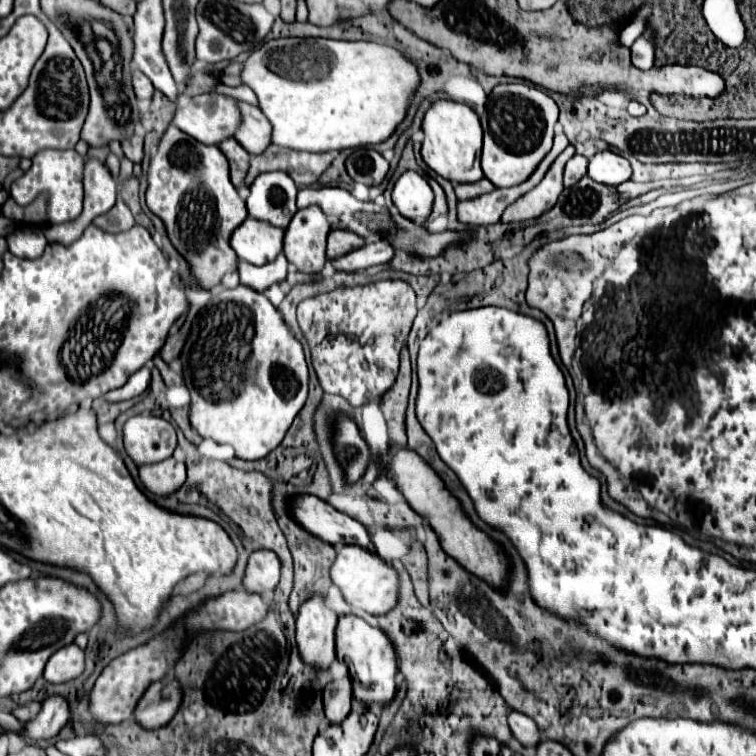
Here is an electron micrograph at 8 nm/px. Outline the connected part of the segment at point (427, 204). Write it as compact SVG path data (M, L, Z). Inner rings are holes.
M405 170L393 186L393 202L409 220L425 220L433 206L433 190L415 170Z

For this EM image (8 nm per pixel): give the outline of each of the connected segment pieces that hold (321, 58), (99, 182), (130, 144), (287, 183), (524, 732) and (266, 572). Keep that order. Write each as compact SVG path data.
M289 36L265 40L255 48L243 62L241 82L255 92L261 112L271 122L271 144L305 152L329 152L387 140L405 118L407 102L417 88L417 70L401 52L383 44Z
M97 158L85 160L83 184L85 184L85 206L81 216L99 216L113 208L117 200L117 182L103 162L99 162Z
M133 134L131 138L121 142L121 148L131 162L141 162L141 158L143 158L143 138L141 136Z
M263 172L249 186L249 216L287 228L297 212L297 186L285 172Z
M511 710L509 712L509 728L513 732L513 736L523 744L523 746L535 746L537 740L541 740L541 734L537 730L537 726L533 724L533 720L521 712Z
M257 550L249 556L243 588L255 594L269 594L281 580L281 560L271 550Z

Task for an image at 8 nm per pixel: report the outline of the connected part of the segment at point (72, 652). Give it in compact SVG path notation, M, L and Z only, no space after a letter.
M77 644L59 648L47 662L43 678L53 684L69 682L83 672L83 650Z

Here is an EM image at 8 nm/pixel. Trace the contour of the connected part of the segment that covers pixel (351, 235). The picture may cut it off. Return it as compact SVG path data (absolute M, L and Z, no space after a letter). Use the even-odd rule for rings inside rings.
M331 230L329 236L327 236L327 260L333 260L333 258L339 258L341 254L347 254L351 252L353 248L359 248L363 242L363 238L351 230Z

